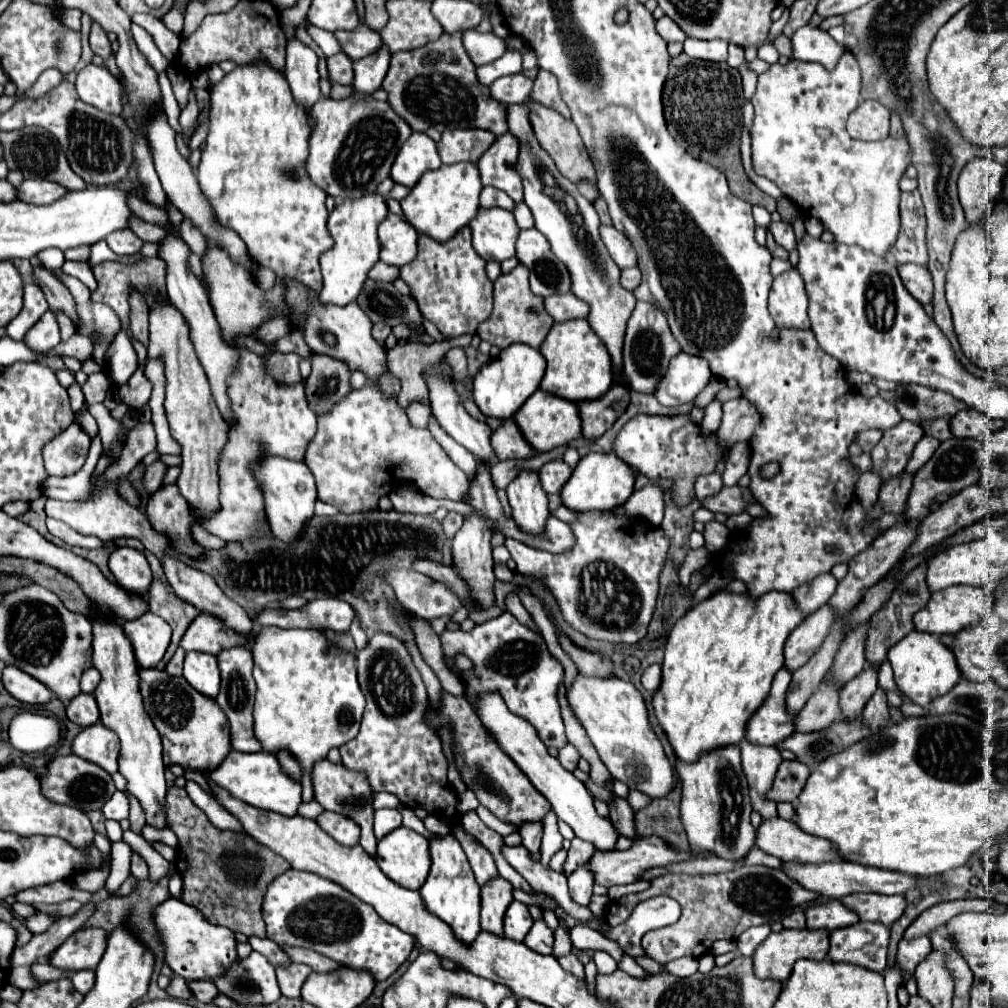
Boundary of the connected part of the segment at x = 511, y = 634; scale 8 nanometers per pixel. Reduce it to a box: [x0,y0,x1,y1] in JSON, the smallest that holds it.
[440,611,566,749]

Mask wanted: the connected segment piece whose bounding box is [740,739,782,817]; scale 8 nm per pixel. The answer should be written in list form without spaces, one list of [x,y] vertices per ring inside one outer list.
[[[750,741],[740,743],[742,751],[742,767],[750,785],[750,799],[754,809],[762,817],[776,817],[776,803],[766,801],[764,793],[770,789],[770,781],[774,781],[774,769],[778,769],[782,757],[776,747],[754,745]]]

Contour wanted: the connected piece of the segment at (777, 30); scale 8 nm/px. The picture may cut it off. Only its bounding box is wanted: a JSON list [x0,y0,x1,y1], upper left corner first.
[767,7,790,42]

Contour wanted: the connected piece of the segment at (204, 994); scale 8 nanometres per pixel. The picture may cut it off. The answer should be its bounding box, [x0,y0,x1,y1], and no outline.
[190,981,218,1003]

